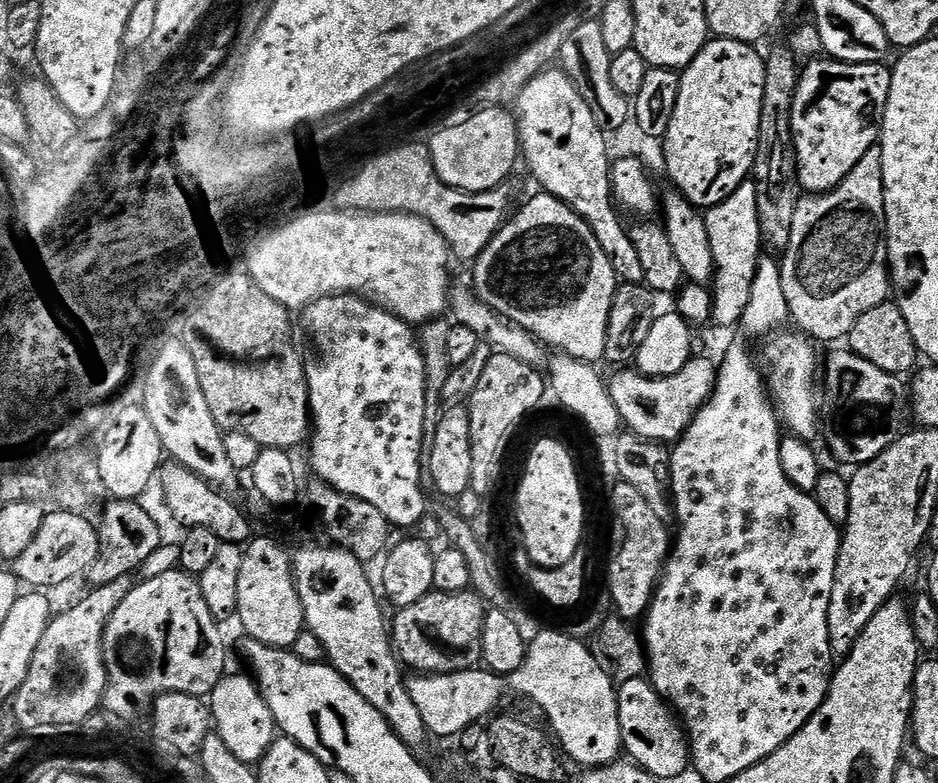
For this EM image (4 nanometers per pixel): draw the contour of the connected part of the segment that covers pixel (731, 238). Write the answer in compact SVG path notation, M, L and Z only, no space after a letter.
M745 182L742 186L738 186L738 190L730 194L730 198L718 202L718 206L707 209L703 213L703 218L706 222L706 234L710 234L712 253L716 259L716 275L712 288L712 320L720 323L724 328L730 327L731 324L739 325L746 314L746 306L750 306L750 290L756 281L756 271L762 255L760 223L758 222L758 194L755 183Z

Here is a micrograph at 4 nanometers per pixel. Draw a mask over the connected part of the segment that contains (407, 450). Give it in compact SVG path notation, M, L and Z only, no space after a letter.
M337 294L316 300L308 305L303 316L309 334L320 346L320 357L307 365L308 406L312 409L314 429L310 436L313 470L328 487L382 510L389 524L397 529L418 523L424 516L420 455L426 419L427 370L417 329L395 312L360 294Z

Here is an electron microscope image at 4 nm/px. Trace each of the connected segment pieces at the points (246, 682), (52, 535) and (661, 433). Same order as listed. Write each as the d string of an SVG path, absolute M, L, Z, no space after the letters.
M225 674L214 686L210 697L211 719L214 721L214 730L230 746L230 751L242 762L253 766L259 765L260 759L268 752L273 740L277 739L278 729L276 719L272 717L270 706L264 700L264 695L253 677L232 676Z
M53 510L49 511L44 517L42 526L38 530L38 534L34 536L34 542L30 542L30 546L26 550L22 550L22 554L14 562L14 571L16 577L20 579L21 585L27 586L32 590L49 590L48 588L56 588L59 584L64 584L67 580L72 580L75 576L80 576L89 571L92 563L98 558L100 553L100 534L95 523L92 524L87 520L88 516L70 511Z
M708 354L693 356L682 370L678 370L678 374L669 376L646 376L639 370L617 371L620 373L610 380L608 393L618 406L623 427L644 442L668 446L679 440L716 388L718 364L710 357Z

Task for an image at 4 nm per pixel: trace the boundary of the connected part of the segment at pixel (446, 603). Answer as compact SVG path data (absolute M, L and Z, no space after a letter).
M431 591L426 598L414 602L414 606L406 606L395 613L396 621L390 624L392 643L403 663L409 669L420 674L441 676L451 672L461 672L467 668L475 668L483 661L482 654L482 626L486 604L475 591L467 592L438 592Z

